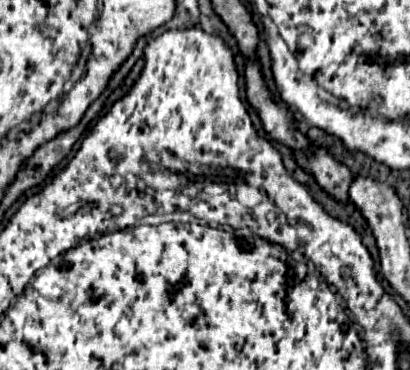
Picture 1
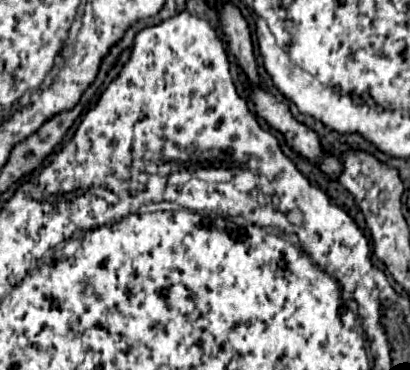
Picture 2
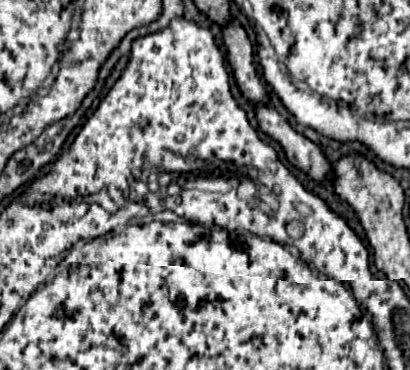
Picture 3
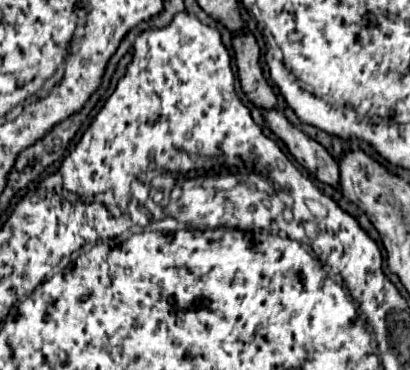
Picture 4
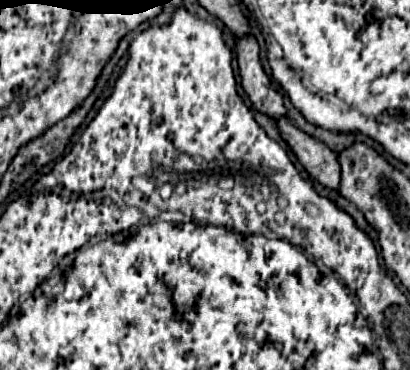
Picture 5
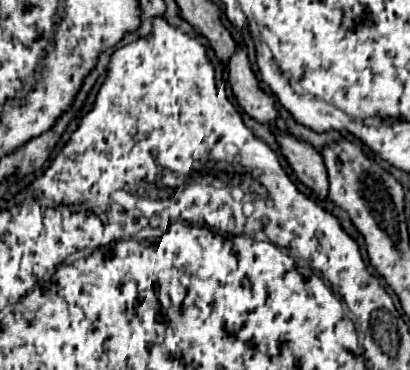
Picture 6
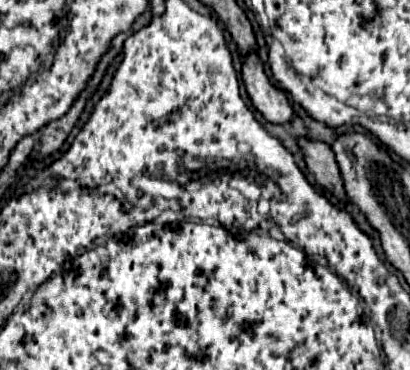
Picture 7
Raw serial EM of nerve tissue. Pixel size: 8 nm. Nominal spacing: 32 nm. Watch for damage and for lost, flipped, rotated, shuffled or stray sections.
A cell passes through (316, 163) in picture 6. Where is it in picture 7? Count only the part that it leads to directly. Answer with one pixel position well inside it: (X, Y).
(318, 157)

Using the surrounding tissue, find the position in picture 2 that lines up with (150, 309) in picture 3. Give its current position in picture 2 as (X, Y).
(136, 298)

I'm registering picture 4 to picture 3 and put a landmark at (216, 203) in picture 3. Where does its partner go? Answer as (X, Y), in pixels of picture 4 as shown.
(226, 202)

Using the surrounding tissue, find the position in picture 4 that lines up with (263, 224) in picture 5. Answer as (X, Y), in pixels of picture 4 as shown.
(272, 221)

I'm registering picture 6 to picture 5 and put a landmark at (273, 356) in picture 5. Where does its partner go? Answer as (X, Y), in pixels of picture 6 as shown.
(257, 358)

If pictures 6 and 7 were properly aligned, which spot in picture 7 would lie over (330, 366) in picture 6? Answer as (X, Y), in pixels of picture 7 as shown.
(346, 363)

